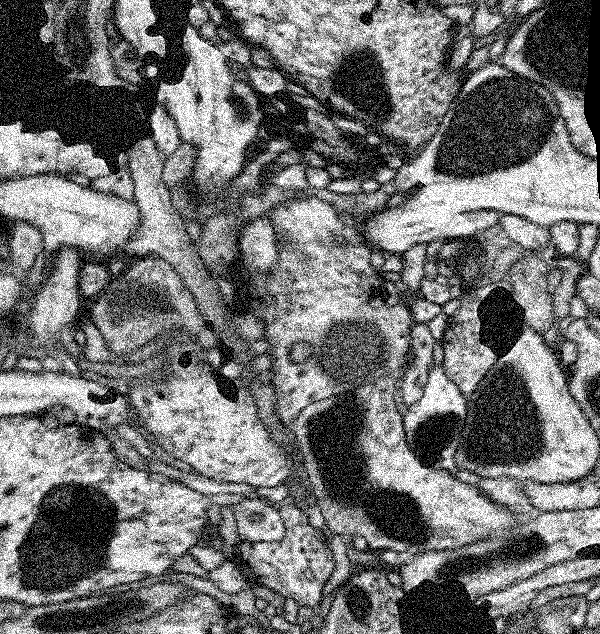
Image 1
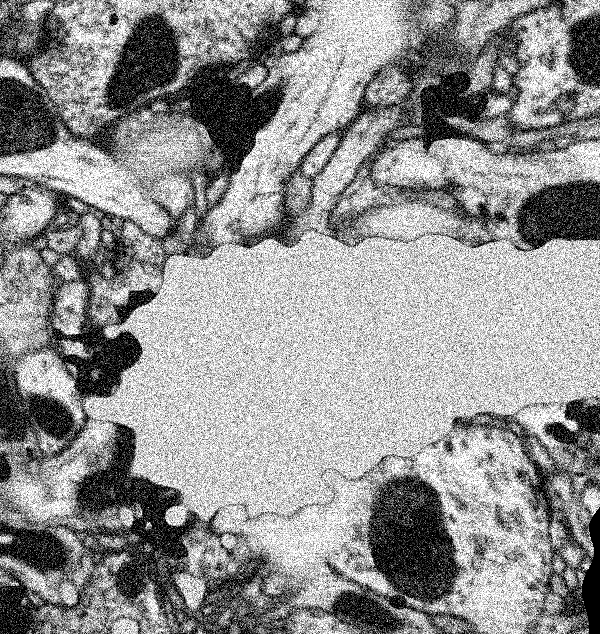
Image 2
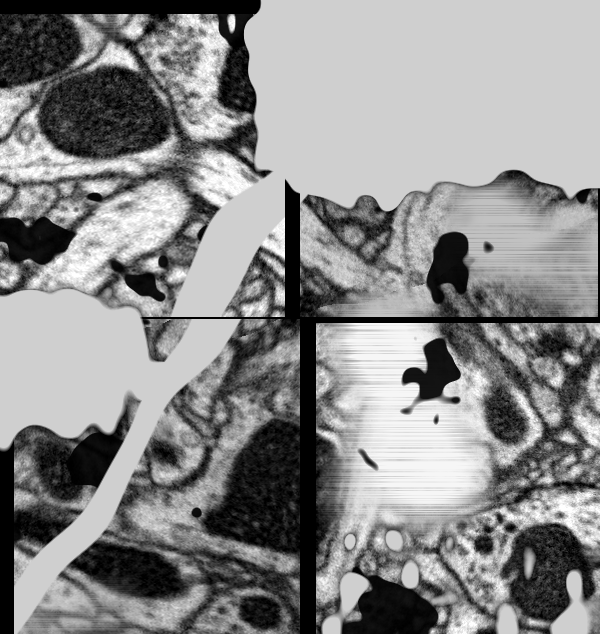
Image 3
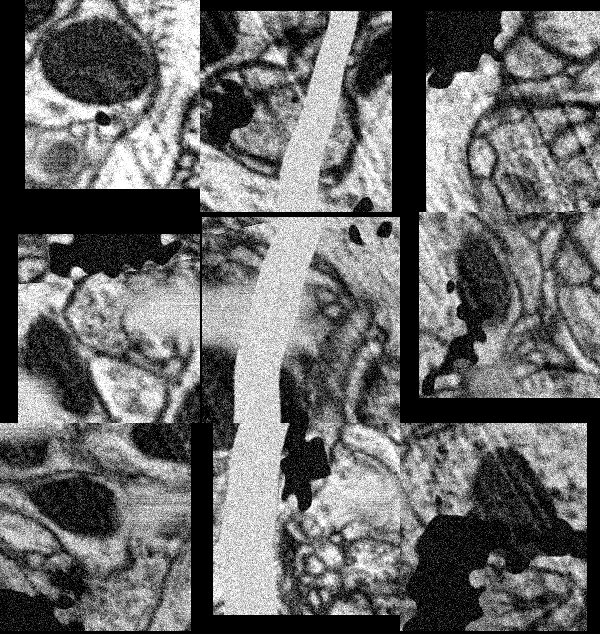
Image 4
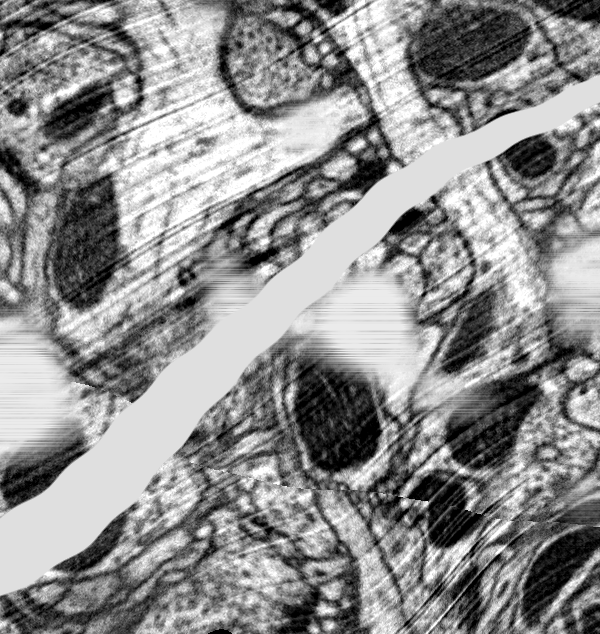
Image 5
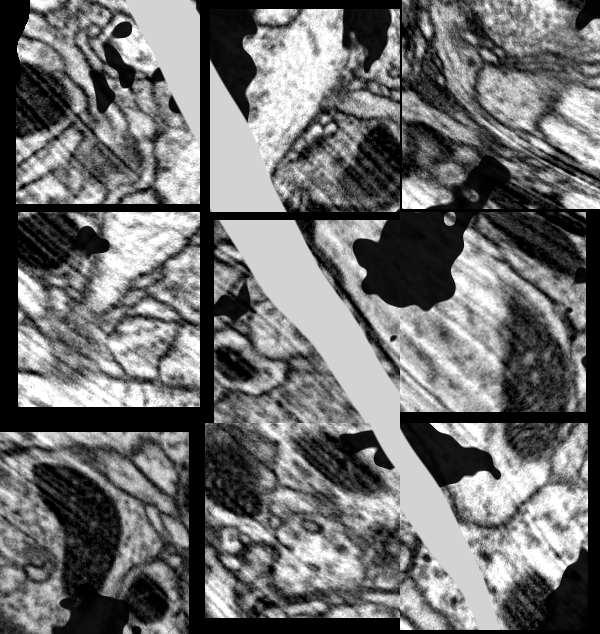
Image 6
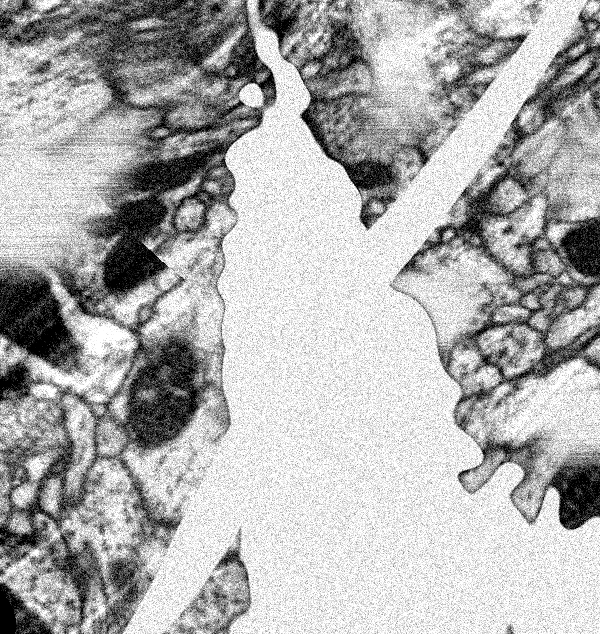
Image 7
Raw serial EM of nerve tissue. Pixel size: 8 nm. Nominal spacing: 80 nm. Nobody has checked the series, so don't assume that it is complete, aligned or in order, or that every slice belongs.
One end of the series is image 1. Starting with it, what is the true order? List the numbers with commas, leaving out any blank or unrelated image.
1, 2, 3, 4, 5, 6, 7

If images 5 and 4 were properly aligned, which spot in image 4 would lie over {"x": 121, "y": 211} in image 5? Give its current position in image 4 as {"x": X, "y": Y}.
{"x": 448, "y": 248}

